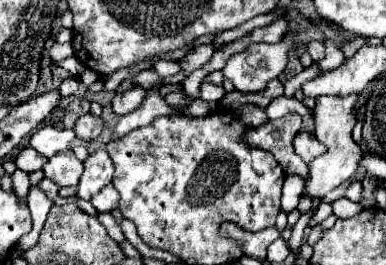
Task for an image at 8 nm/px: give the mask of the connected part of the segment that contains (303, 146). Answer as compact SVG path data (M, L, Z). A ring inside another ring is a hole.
M300 131L294 137L294 151L302 157L304 163L310 163L312 159L316 159L318 155L322 155L326 151L326 147L312 135L306 131Z

